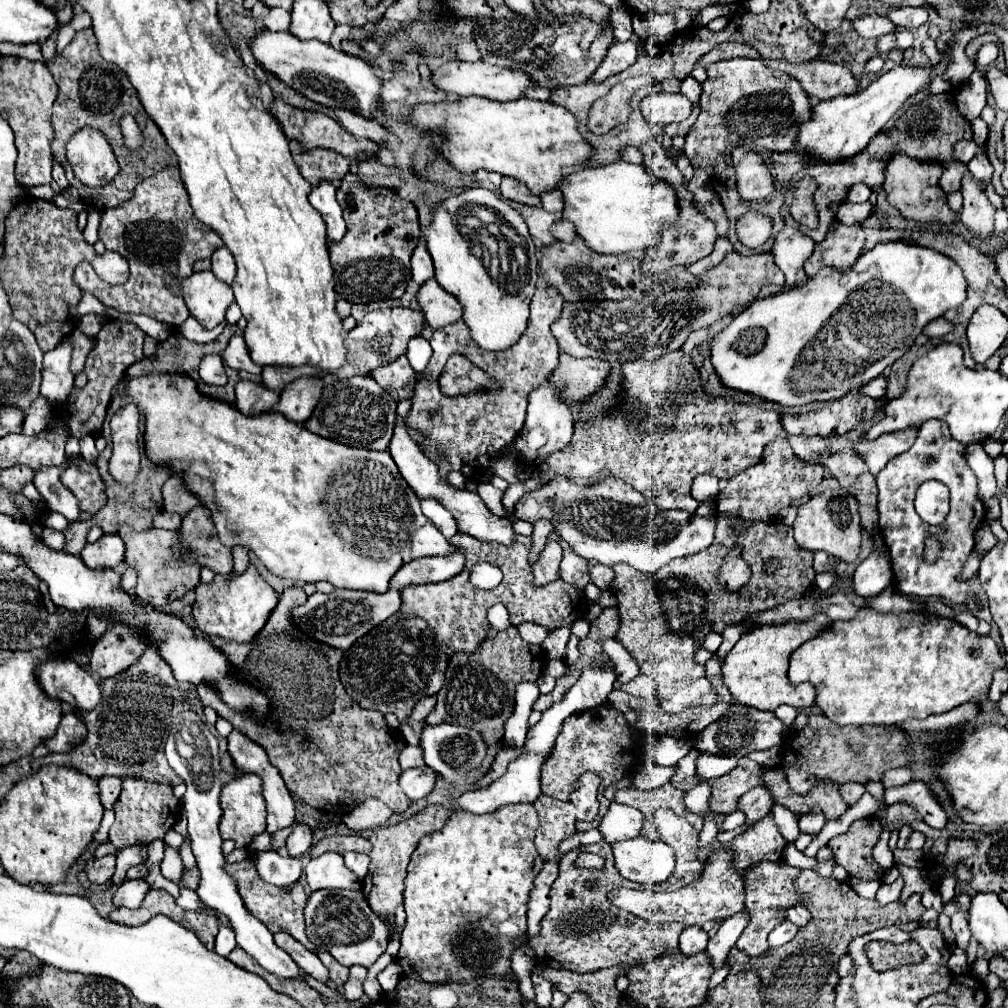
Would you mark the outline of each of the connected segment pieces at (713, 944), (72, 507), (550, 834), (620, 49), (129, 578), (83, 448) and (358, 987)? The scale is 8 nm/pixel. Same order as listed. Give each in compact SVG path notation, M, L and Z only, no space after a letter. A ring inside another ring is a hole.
M740 912L736 916L730 916L730 918L722 920L722 926L718 928L716 936L710 938L708 948L706 948L708 956L712 958L714 970L724 966L728 952L736 946L736 940L740 938L742 930L748 926L748 920L750 920L750 916L746 912Z
M42 468L34 476L34 486L48 502L48 508L60 512L68 518L68 522L76 522L80 516L78 500L74 494L60 482L62 468Z
M540 796L534 802L534 808L538 812L538 828L536 828L536 850L544 858L544 862L550 862L558 856L558 844L564 836L574 834L574 822L580 816L576 814L576 806L570 801L560 802L550 796ZM542 798L542 800L540 800ZM538 806L544 806L538 810ZM546 838L546 842L544 842Z
M628 40L628 42L616 42L608 48L606 58L602 60L602 64L596 68L596 72L592 74L592 82L604 82L608 76L614 76L622 70L626 70L628 66L632 66L638 58L638 46Z
M124 568L122 572L122 588L128 590L130 594L134 594L134 586L136 586L136 570L134 568Z
M82 436L78 442L80 442L80 454L82 454L82 458L86 462L94 464L98 460L98 450L94 446L94 436Z
M350 978L350 980L342 986L342 994L344 994L346 1000L356 1002L356 1000L362 996L362 982L356 980L356 978Z

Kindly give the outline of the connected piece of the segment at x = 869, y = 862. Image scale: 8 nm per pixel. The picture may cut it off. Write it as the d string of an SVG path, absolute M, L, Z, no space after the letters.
M876 818L854 820L848 834L832 838L828 848L850 876L860 880L880 880L884 872L872 858L872 846L878 842L880 832L882 828Z

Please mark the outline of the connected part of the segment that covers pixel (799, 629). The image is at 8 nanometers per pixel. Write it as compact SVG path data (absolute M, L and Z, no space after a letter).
M818 612L808 620L788 620L786 624L778 626L762 626L752 632L744 632L732 652L726 656L722 664L724 684L730 688L732 696L744 704L758 710L776 710L782 704L794 708L808 708L816 700L816 688L810 682L802 682L792 686L788 680L788 658L790 654L800 648L806 640L820 636L822 632L832 628L832 620Z

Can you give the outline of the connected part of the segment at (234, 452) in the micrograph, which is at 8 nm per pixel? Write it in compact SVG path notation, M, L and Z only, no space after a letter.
M146 374L142 378L130 378L124 386L122 396L132 396L134 402L144 410L146 414L146 432L144 432L144 450L148 460L152 464L160 464L170 470L170 476L182 474L184 488L192 492L204 508L210 510L210 518L214 522L214 528L218 530L218 538L224 546L234 548L234 546L244 546L250 552L258 556L258 560L274 574L280 578L288 580L298 580L298 582L330 582L334 588L348 588L348 590L368 590L368 592L386 592L390 578L394 572L416 558L424 556L448 556L456 552L454 548L438 528L428 522L428 518L420 510L420 500L412 492L412 488L404 482L400 476L392 456L388 452L376 452L376 450L364 450L364 448L350 448L338 442L332 442L328 438L320 438L312 432L308 432L302 424L296 424L288 418L284 418L278 412L264 412L260 416L244 416L238 412L232 404L224 404L222 400L208 400L208 396L200 396L196 392L196 382L192 382L190 376L172 376L172 374Z

